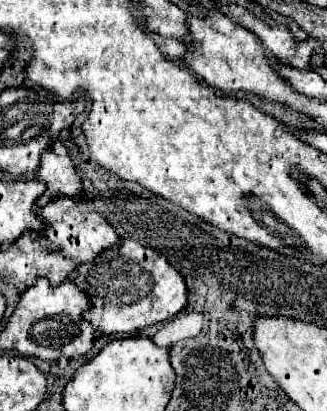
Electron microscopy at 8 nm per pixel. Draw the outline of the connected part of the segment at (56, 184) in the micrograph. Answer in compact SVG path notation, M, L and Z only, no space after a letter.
M55 141L47 151L43 151L41 163L37 169L37 179L47 185L45 195L37 199L37 207L43 207L51 199L57 199L63 195L73 197L81 191L81 179L75 173L73 161L69 159L69 153L61 145L61 141Z

